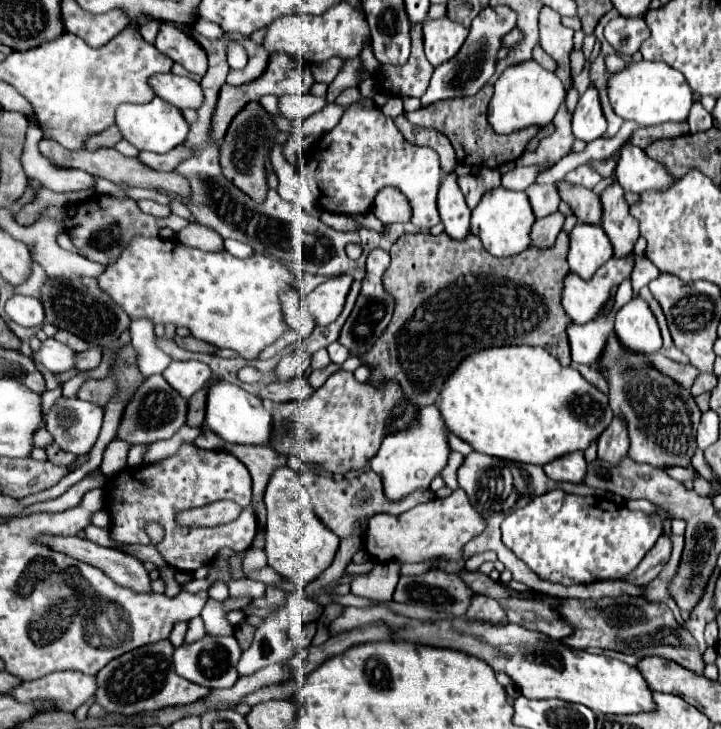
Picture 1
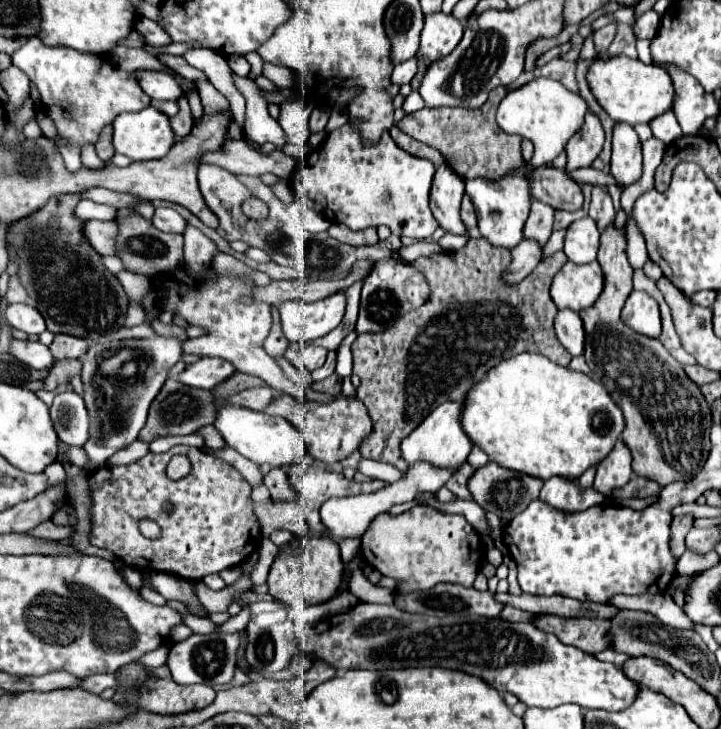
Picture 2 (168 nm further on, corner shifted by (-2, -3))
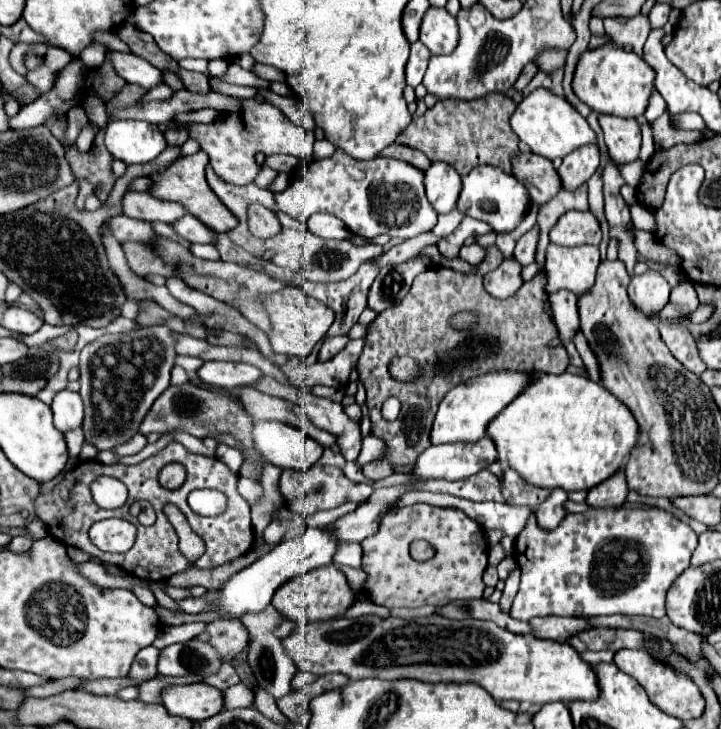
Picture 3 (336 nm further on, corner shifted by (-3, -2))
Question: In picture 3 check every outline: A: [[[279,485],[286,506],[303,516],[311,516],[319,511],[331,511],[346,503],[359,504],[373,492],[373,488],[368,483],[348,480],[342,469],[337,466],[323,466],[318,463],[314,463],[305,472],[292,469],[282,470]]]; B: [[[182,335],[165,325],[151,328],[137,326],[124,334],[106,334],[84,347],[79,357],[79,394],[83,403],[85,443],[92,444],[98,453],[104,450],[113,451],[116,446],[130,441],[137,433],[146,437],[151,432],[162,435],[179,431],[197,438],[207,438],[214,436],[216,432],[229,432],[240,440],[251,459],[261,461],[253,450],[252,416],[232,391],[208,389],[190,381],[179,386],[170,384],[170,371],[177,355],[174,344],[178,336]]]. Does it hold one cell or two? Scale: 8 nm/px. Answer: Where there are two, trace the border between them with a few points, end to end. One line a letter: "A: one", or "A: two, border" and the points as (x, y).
A: one
B: two, border (171, 385), (151, 404), (139, 425), (139, 432)

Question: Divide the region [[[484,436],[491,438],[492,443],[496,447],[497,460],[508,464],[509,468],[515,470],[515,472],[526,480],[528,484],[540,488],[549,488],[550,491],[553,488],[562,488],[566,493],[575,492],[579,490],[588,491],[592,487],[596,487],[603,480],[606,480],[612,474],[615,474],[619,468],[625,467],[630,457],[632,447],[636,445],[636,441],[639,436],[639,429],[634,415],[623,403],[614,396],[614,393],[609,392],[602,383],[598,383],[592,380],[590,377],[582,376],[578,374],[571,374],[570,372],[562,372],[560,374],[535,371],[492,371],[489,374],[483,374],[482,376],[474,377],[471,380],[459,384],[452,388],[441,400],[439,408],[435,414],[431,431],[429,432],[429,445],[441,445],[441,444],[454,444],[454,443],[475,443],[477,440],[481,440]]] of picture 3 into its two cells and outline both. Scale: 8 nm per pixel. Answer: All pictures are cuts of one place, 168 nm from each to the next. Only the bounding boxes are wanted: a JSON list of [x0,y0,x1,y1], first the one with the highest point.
[[429,371,535,445],[486,372,639,493]]

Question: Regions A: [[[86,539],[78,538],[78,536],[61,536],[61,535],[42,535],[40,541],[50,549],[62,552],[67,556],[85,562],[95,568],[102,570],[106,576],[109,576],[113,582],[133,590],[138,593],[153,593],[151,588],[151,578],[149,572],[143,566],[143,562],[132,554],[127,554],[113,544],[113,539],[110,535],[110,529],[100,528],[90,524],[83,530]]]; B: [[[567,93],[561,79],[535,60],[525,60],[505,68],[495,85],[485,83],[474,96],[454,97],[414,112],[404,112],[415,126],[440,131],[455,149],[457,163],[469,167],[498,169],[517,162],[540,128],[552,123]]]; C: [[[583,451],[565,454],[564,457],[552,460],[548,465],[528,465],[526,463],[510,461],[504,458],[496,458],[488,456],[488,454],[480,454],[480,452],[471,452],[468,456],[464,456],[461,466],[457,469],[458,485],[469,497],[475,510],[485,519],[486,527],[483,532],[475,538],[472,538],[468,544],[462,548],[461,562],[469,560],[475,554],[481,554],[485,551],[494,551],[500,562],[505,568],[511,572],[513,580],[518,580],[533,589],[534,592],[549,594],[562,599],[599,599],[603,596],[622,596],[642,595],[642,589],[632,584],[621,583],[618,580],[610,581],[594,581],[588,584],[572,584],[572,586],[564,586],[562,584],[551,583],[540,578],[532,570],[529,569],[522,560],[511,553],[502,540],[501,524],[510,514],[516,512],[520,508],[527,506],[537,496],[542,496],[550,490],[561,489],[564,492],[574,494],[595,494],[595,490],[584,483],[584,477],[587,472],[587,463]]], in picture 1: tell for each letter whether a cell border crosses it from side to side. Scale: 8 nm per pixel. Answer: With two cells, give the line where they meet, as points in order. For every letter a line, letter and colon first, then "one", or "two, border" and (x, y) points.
A: two, border (86, 539), (101, 545), (116, 549)
B: two, border (494, 86), (487, 105), (486, 119), (497, 132), (505, 134), (531, 124), (540, 127)
C: two, border (542, 466), (542, 470), (551, 480), (583, 483)

